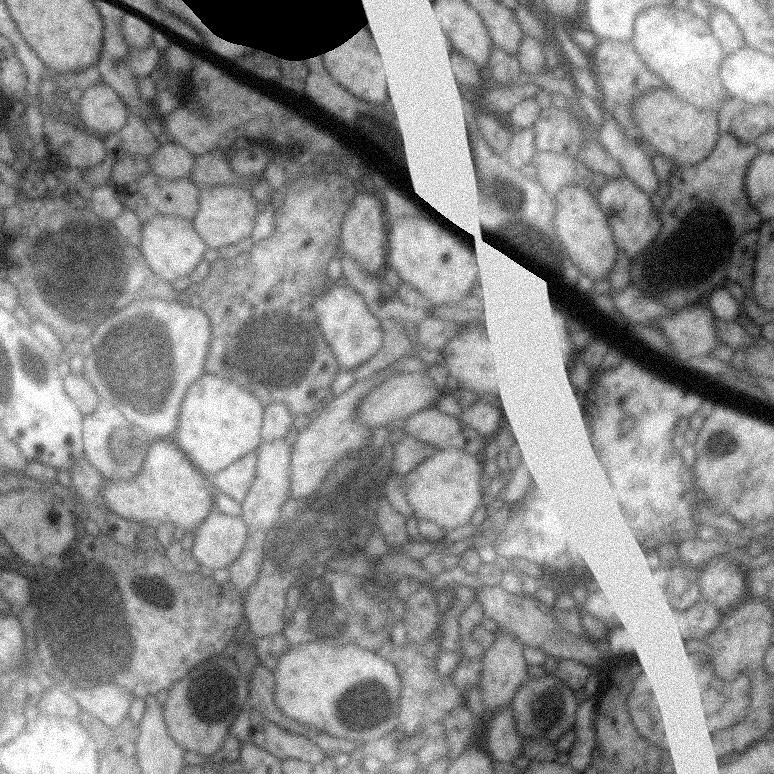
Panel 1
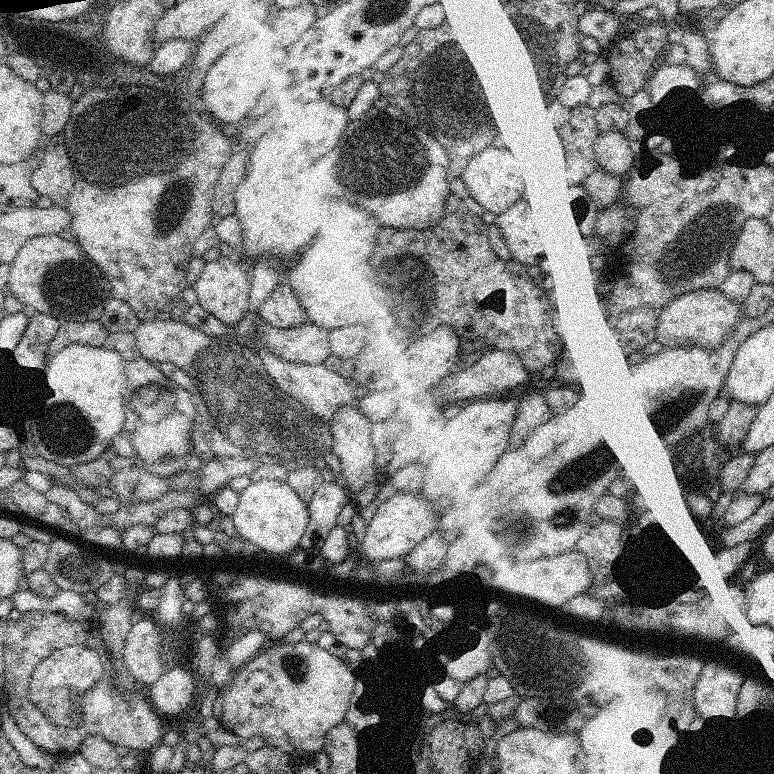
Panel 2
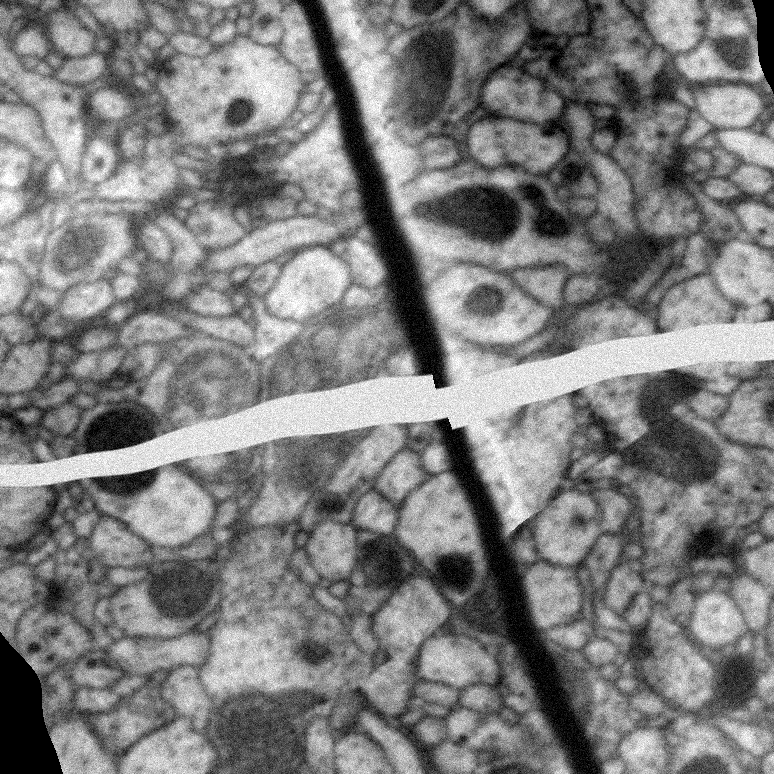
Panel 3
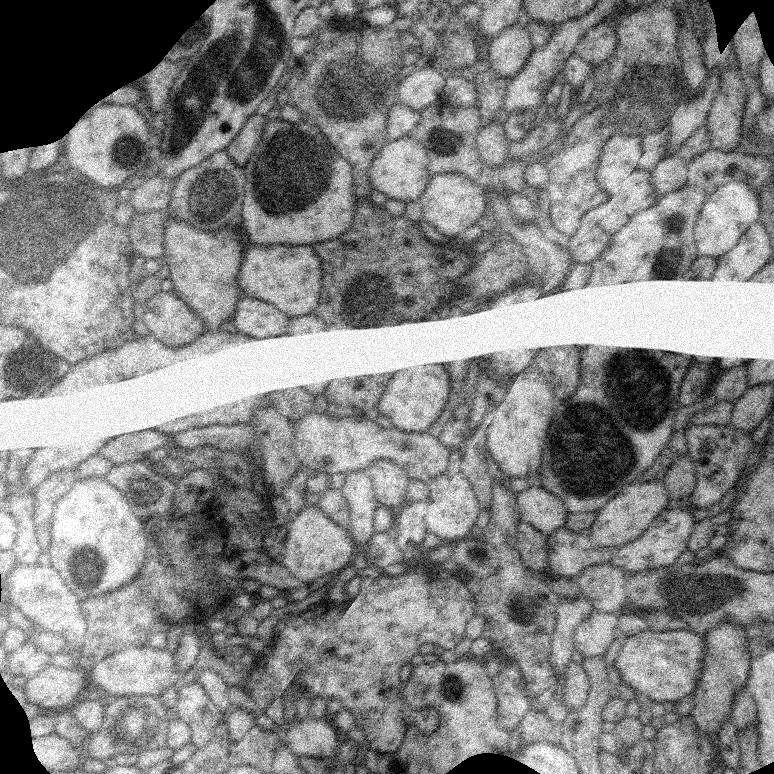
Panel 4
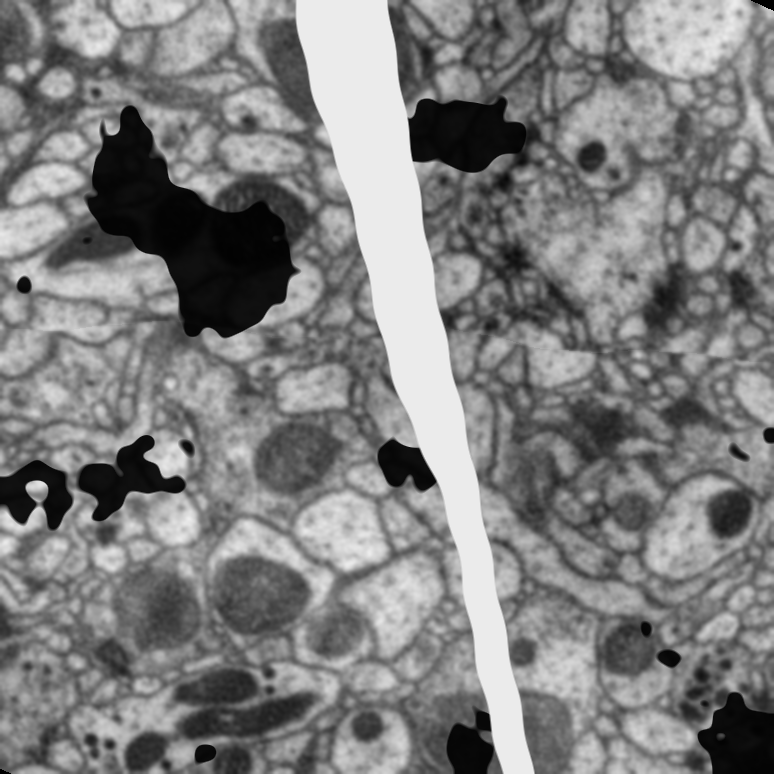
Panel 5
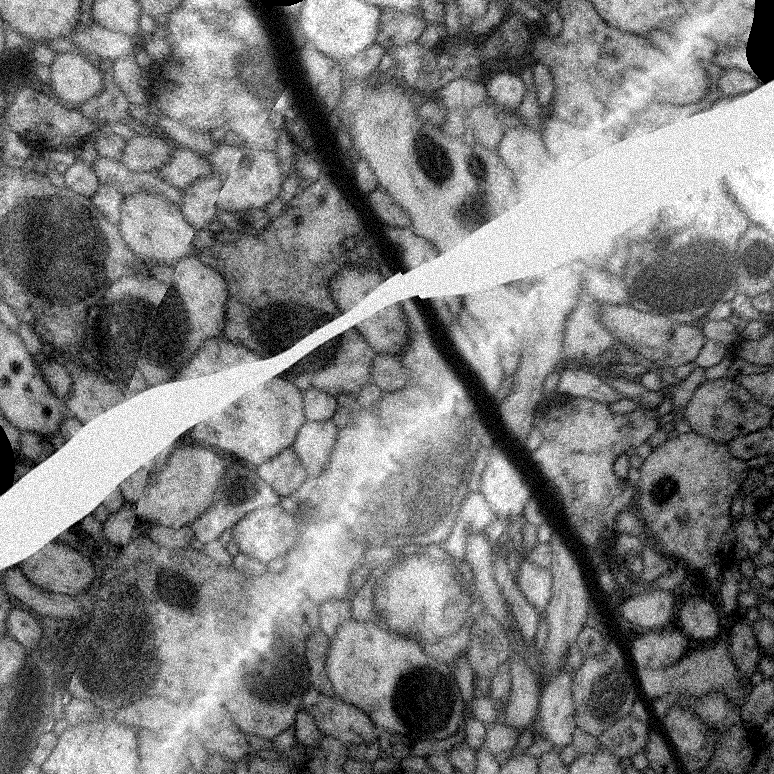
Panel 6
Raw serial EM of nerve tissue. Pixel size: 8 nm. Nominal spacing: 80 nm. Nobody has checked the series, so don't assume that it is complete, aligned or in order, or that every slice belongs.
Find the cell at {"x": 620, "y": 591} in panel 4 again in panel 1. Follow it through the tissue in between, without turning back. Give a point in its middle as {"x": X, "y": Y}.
{"x": 643, "y": 310}

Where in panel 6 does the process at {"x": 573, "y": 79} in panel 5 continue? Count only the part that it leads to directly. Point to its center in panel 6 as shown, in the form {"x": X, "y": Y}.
{"x": 764, "y": 442}

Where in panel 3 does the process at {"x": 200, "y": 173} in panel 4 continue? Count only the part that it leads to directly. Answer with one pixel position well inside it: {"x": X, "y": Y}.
{"x": 456, "y": 660}

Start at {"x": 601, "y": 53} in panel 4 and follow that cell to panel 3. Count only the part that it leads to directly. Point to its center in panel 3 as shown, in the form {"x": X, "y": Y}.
{"x": 773, "y": 563}

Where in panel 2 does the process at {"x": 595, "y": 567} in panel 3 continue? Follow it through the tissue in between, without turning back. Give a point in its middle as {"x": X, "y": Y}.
{"x": 606, "y": 188}

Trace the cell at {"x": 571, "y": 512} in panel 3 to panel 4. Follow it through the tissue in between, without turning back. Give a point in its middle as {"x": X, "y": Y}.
{"x": 451, "y": 204}

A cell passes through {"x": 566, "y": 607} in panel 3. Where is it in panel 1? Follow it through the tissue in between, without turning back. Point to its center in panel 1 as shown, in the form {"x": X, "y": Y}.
{"x": 169, "y": 244}

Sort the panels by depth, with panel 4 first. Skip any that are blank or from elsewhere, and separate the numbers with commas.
4, 5, 1, 2, 6, 3

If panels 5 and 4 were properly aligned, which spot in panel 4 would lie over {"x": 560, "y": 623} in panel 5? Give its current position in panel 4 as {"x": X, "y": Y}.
{"x": 95, "y": 328}

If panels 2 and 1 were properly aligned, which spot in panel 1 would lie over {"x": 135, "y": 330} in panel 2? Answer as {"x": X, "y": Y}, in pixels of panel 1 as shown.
{"x": 255, "y": 629}

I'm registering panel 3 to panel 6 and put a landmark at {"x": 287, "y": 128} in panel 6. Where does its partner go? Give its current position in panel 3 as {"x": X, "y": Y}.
{"x": 602, "y": 480}

